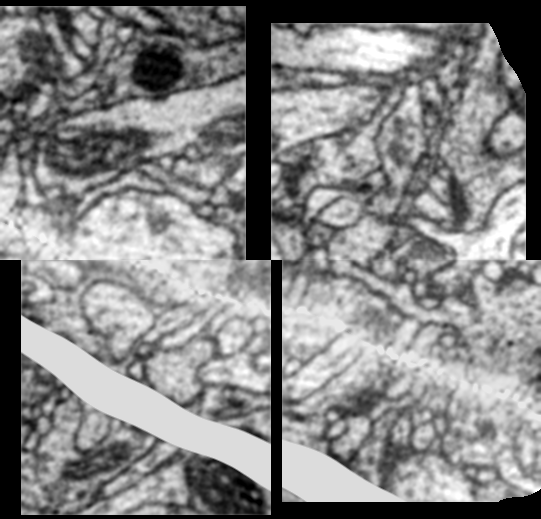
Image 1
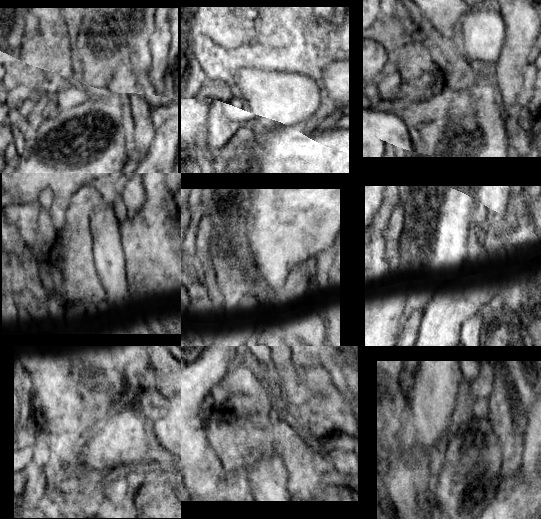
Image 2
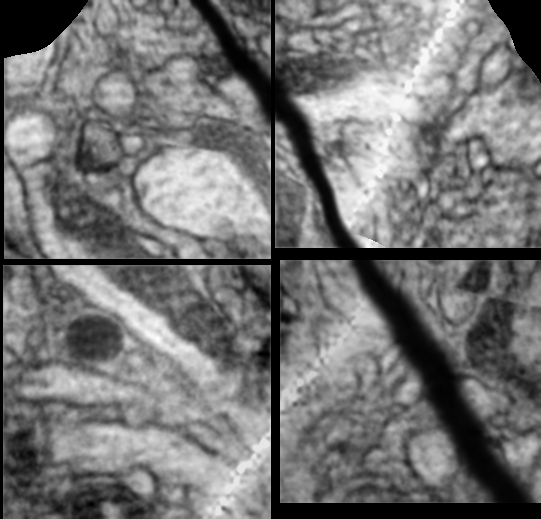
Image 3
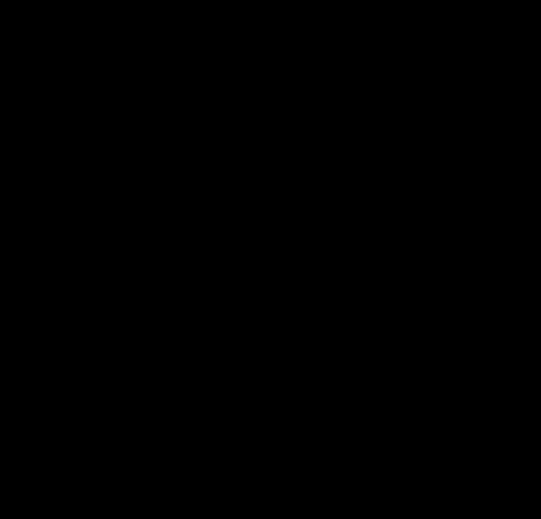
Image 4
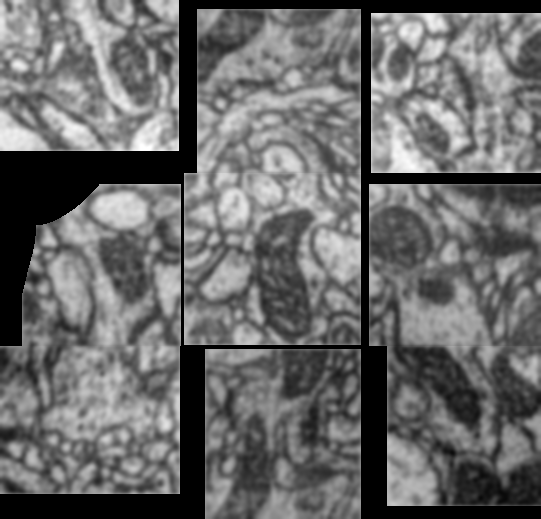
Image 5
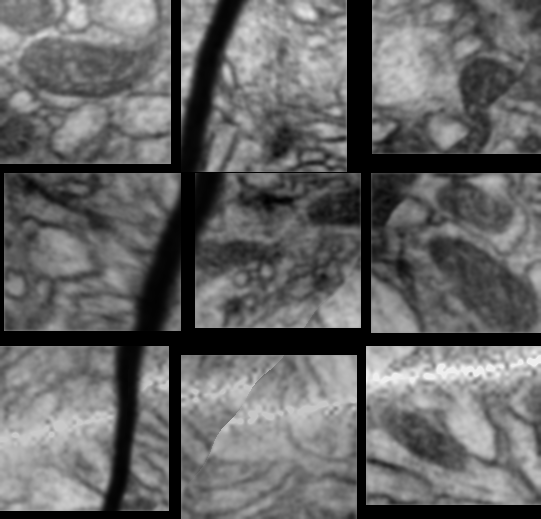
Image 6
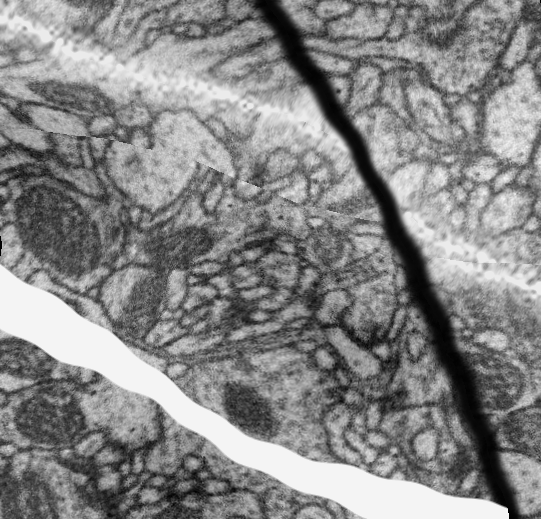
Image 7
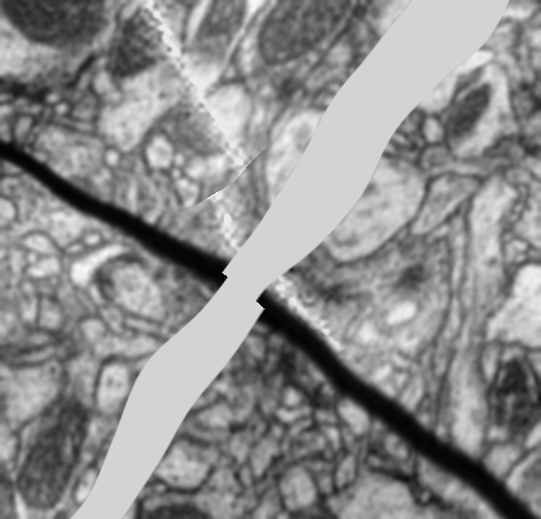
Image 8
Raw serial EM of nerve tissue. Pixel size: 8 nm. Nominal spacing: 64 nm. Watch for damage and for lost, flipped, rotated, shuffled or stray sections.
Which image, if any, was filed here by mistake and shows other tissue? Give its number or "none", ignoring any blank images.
none

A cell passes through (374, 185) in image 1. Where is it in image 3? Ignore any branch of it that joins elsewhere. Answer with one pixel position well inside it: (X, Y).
(371, 377)

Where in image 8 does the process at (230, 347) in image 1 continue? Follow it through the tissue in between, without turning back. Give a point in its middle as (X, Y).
(214, 172)

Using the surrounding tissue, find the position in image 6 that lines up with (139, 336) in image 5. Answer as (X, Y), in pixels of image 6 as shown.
(319, 430)

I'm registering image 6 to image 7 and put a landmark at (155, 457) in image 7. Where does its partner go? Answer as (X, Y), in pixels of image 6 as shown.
(387, 36)

